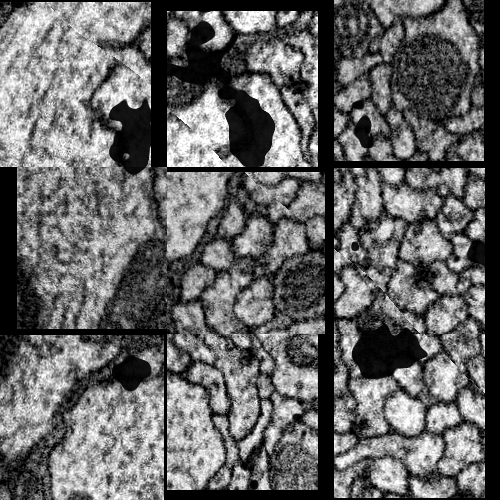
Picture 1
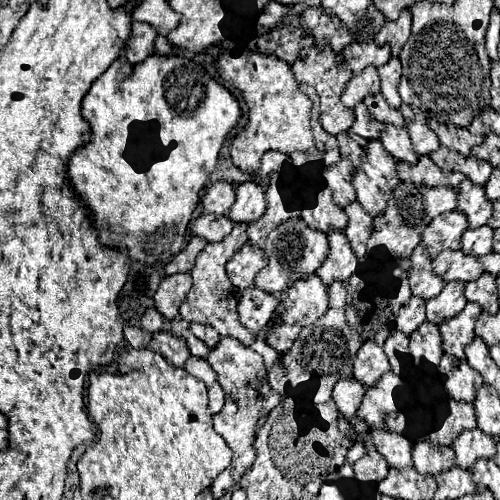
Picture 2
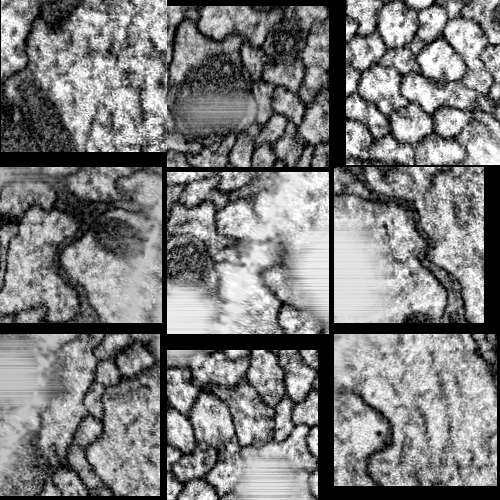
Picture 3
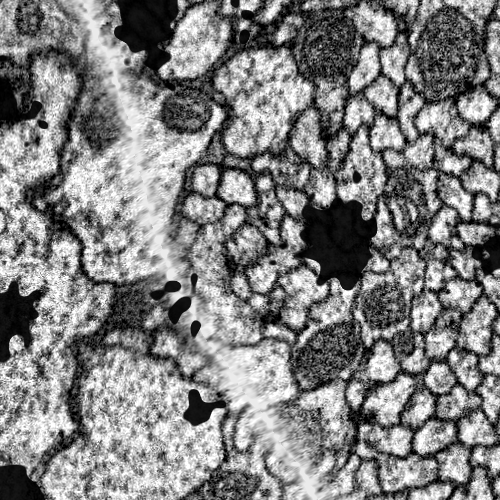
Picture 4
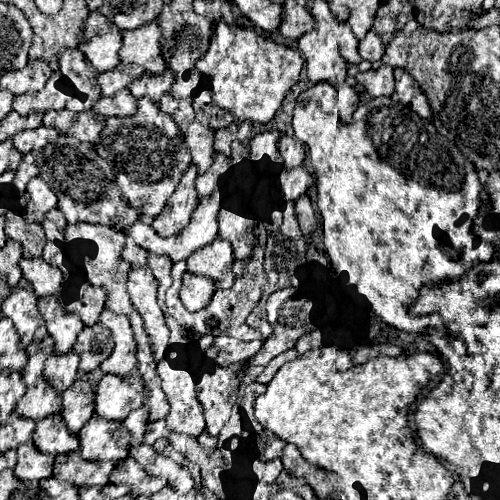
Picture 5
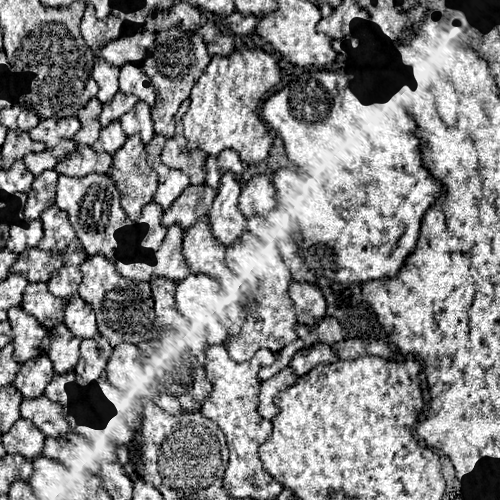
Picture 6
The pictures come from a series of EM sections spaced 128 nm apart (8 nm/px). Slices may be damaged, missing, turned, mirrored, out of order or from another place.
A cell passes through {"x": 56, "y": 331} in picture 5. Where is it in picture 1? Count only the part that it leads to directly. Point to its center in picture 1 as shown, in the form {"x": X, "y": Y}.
{"x": 444, "y": 376}

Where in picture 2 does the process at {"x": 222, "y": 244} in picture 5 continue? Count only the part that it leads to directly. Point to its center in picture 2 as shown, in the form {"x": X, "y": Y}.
{"x": 307, "y": 300}

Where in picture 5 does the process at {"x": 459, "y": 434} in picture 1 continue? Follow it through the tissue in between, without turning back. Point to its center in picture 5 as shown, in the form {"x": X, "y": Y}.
{"x": 37, "y": 402}

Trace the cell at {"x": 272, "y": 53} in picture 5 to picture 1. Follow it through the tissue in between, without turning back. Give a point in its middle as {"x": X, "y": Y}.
{"x": 271, "y": 157}

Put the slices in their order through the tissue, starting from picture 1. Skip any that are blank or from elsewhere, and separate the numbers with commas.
1, 3, 2, 6, 4, 5

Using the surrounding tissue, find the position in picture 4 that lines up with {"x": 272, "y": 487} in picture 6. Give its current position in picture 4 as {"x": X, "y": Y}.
{"x": 214, "y": 492}

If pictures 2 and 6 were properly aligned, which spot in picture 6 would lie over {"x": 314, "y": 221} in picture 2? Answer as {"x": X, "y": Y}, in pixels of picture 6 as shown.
{"x": 183, "y": 230}

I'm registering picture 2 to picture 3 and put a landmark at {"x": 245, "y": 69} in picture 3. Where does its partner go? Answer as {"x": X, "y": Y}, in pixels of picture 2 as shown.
{"x": 409, "y": 50}

